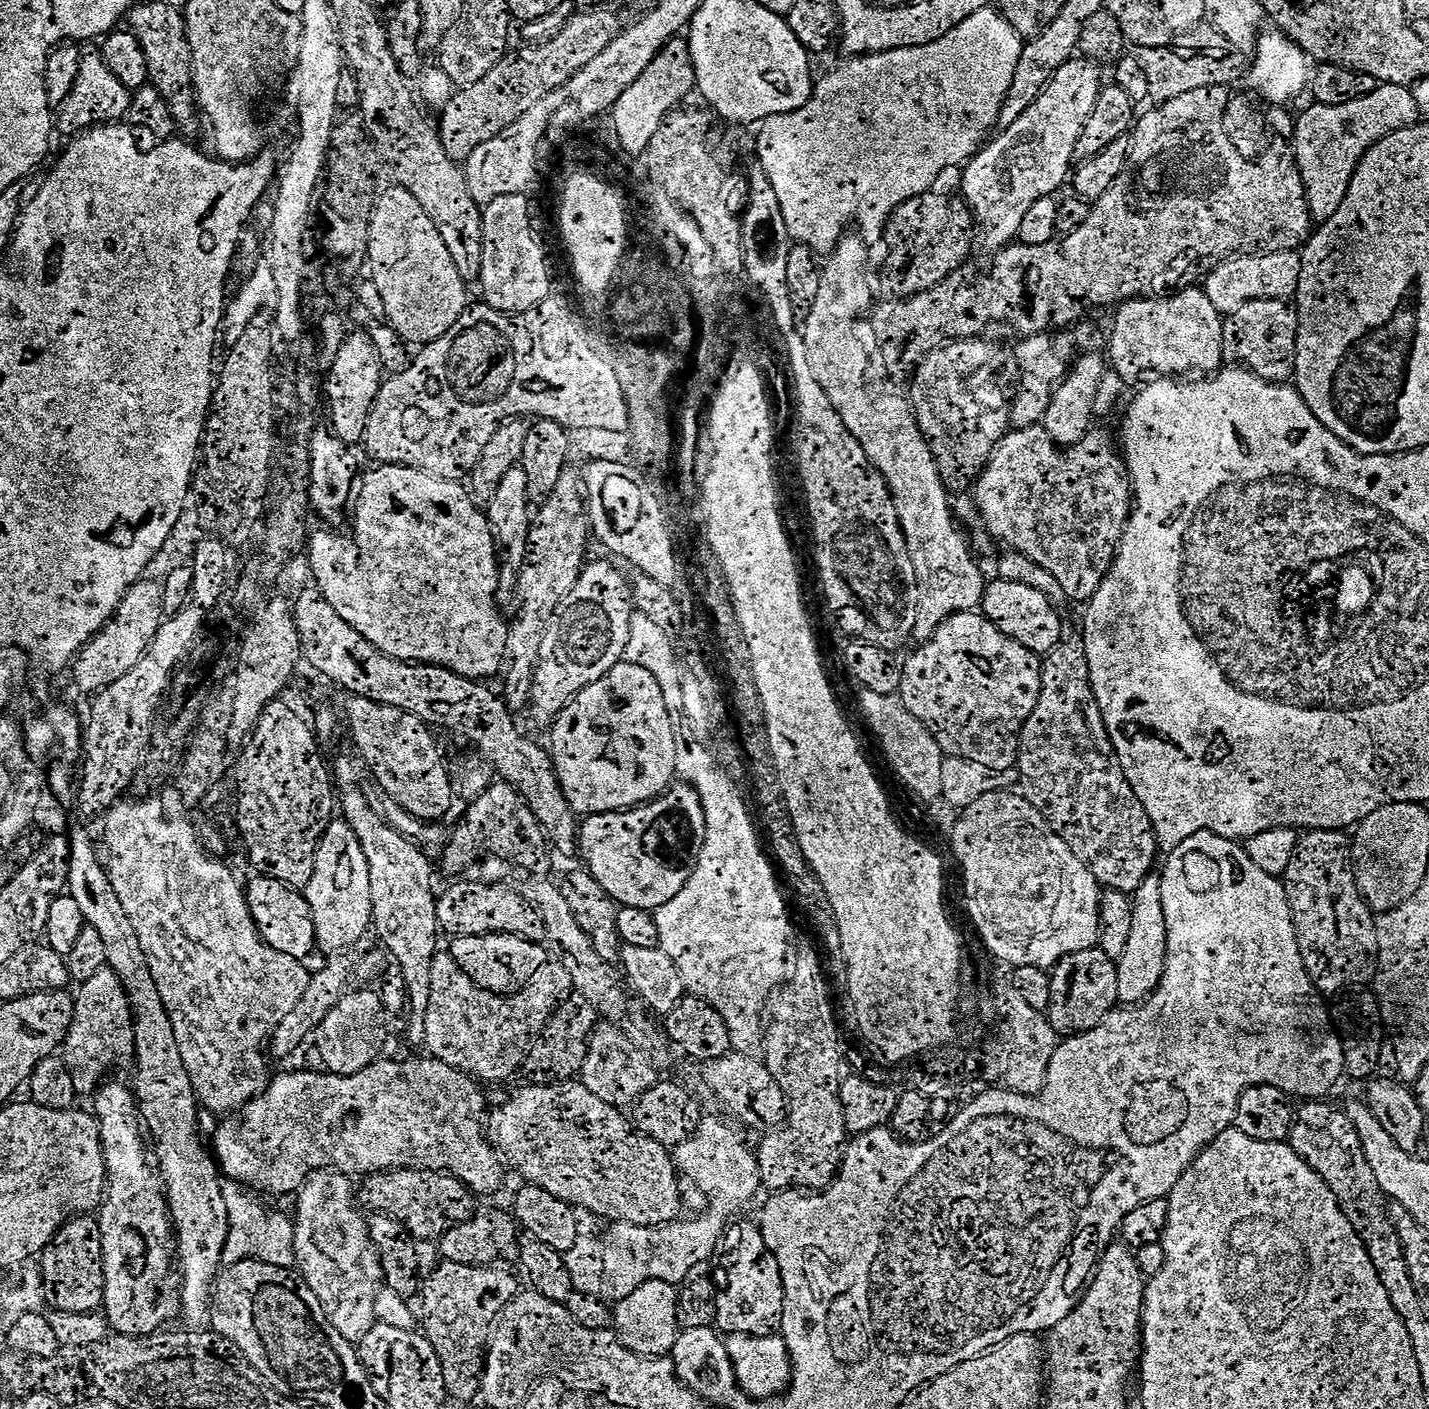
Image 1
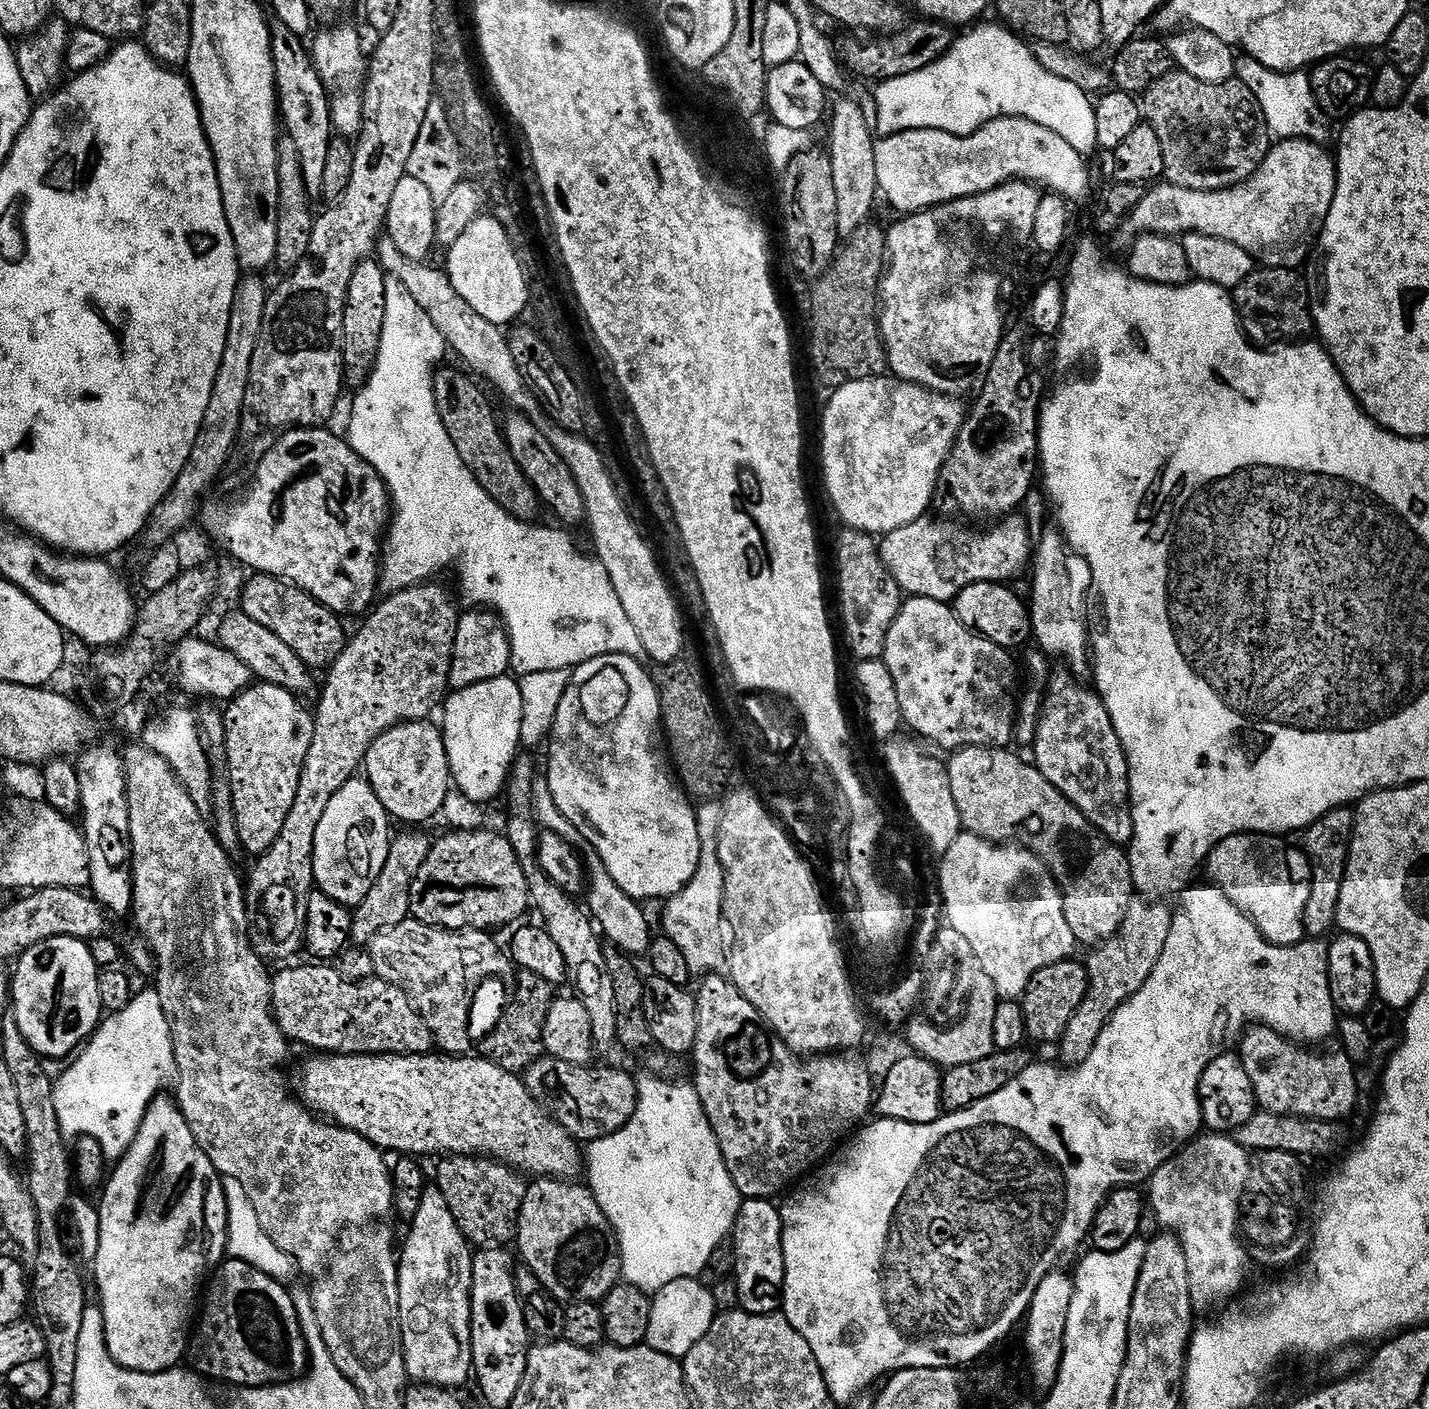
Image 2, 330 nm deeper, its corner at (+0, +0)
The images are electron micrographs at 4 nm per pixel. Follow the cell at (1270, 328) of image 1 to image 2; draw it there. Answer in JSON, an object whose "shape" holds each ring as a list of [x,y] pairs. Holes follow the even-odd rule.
{"shape":[[[1260,266],[1250,273],[1246,282],[1234,289],[1236,315],[1249,341],[1260,346],[1280,343],[1283,345],[1285,342],[1296,342],[1313,335],[1310,284],[1309,281],[1304,281],[1300,274],[1291,268]]]}

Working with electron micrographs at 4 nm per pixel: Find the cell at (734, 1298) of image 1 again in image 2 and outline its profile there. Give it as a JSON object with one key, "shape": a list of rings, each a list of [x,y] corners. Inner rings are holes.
{"shape":[[[745,1199],[736,1216],[736,1227],[730,1239],[736,1249],[734,1281],[740,1295],[739,1307],[750,1314],[770,1316],[779,1313],[784,1295],[784,1251],[780,1209],[771,1199]]]}

